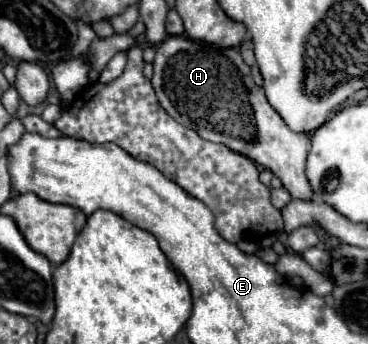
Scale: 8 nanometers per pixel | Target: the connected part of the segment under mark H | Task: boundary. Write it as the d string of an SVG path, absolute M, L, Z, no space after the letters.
M172 35L156 49L152 85L160 105L180 125L194 129L206 141L222 143L270 169L292 199L312 201L316 197L304 173L310 149L308 135L292 131L278 111L274 111L264 89L252 81L250 67L238 49L220 49L184 35Z

